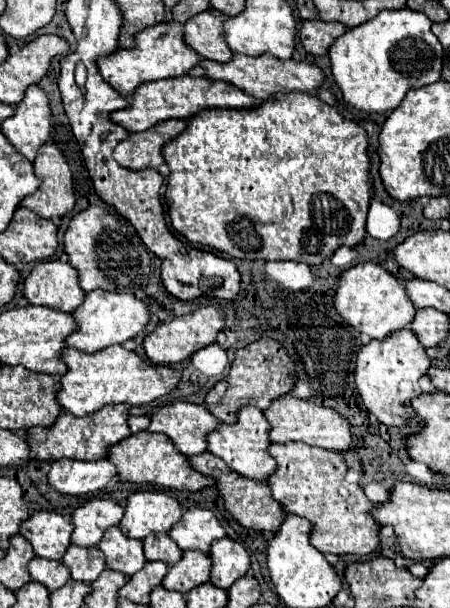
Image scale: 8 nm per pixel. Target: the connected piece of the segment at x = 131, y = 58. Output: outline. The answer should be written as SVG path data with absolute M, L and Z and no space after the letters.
M166 21L166 23L158 23L154 27L144 27L142 31L138 31L134 35L132 49L118 49L112 55L104 55L96 61L96 65L98 65L102 79L112 89L116 89L122 97L128 97L144 81L158 81L158 79L186 75L192 67L198 65L198 61L200 61L200 55L194 53L184 43L182 25L174 23L174 21Z

